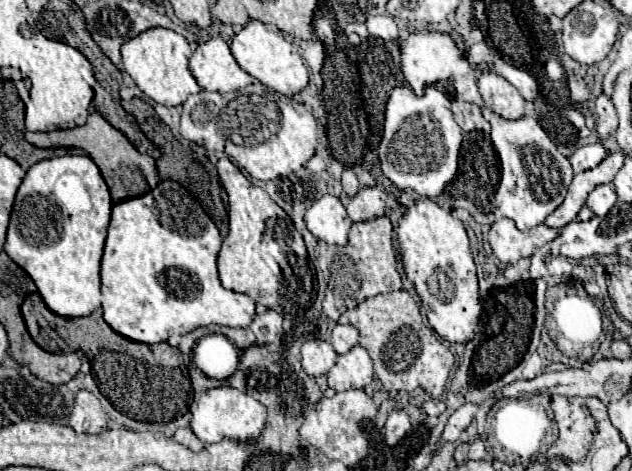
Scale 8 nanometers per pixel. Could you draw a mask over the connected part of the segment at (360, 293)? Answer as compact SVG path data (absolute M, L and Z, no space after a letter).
M377 217L363 223L353 223L349 231L349 243L333 257L329 269L329 289L323 299L323 311L329 319L337 321L339 315L359 305L361 301L375 297L379 293L391 293L395 289L403 289L401 275L397 271L397 251L395 251L395 239L393 239L393 225L387 217Z

